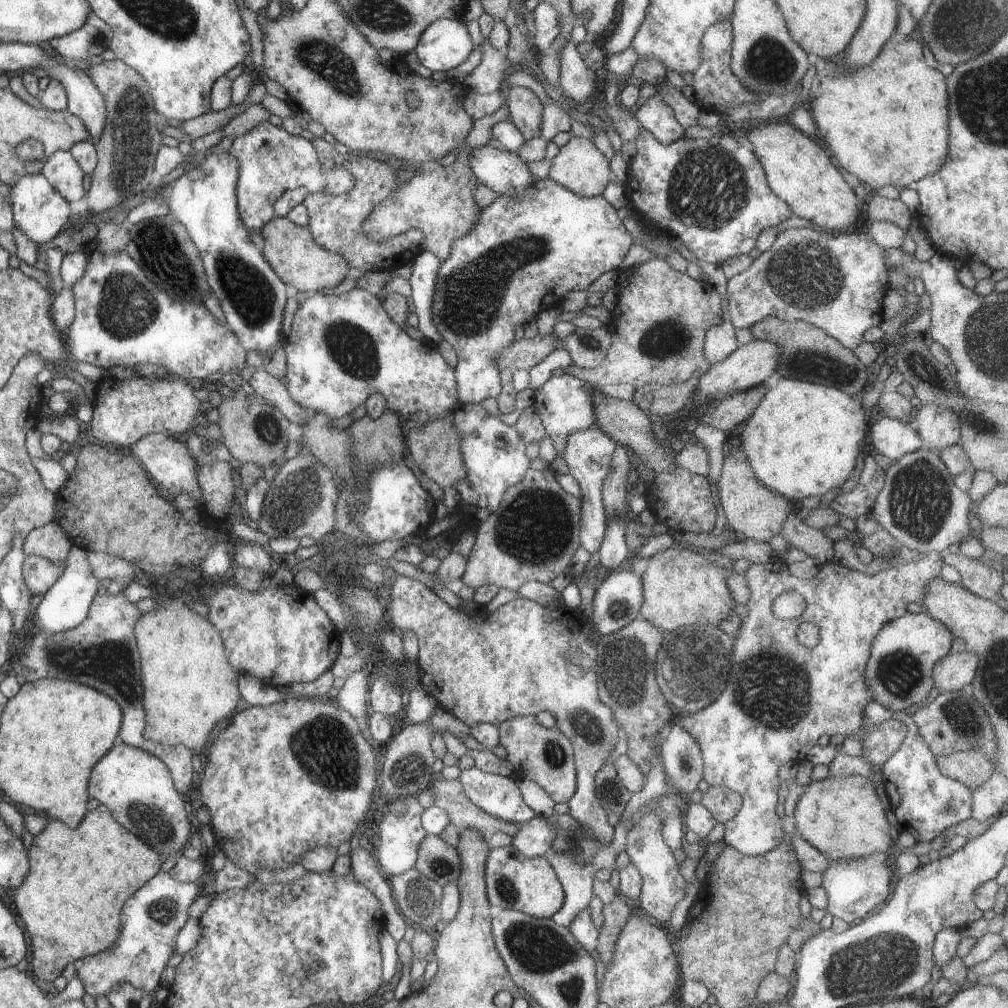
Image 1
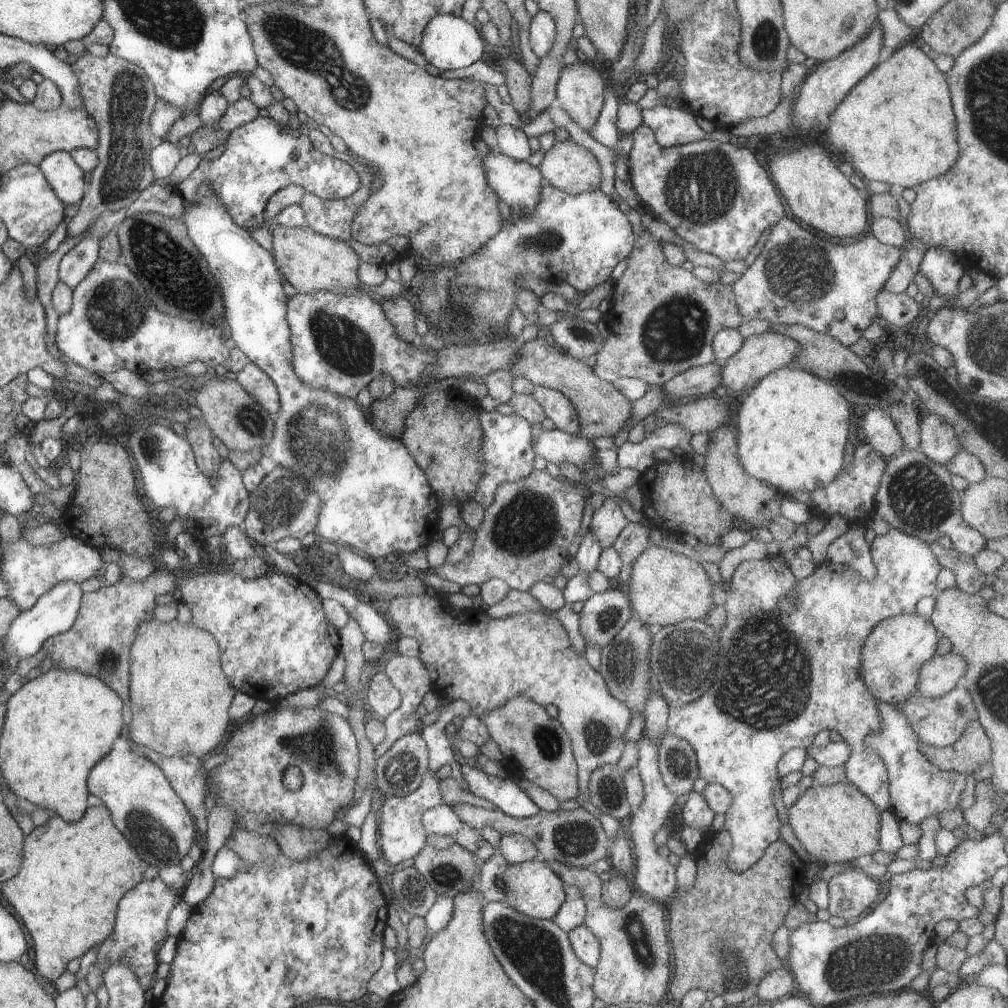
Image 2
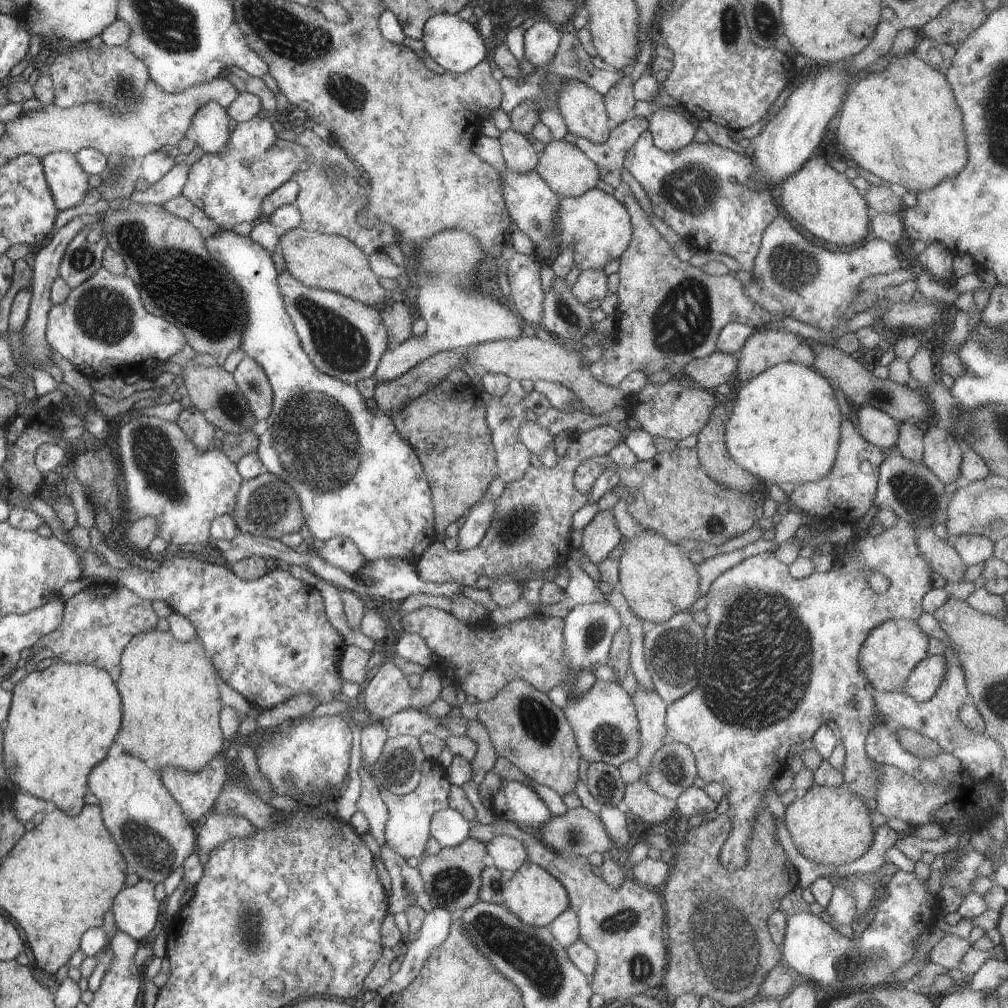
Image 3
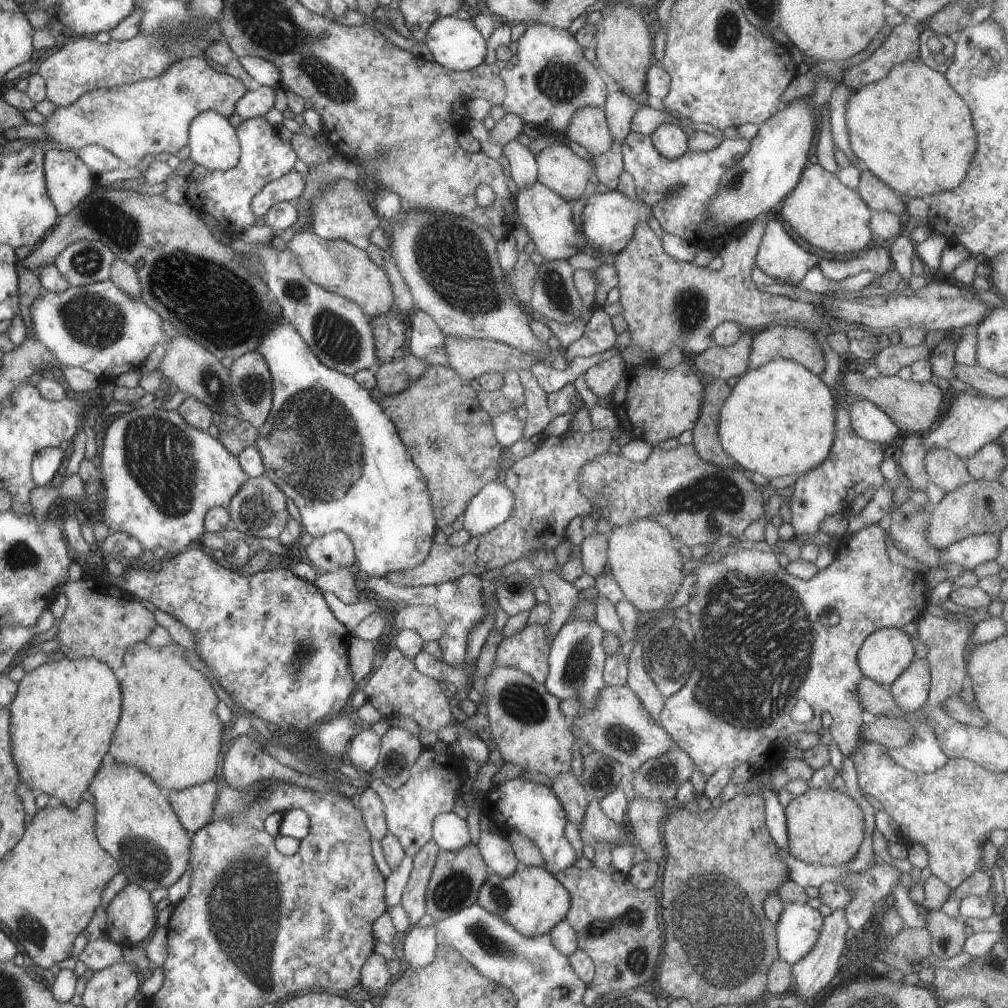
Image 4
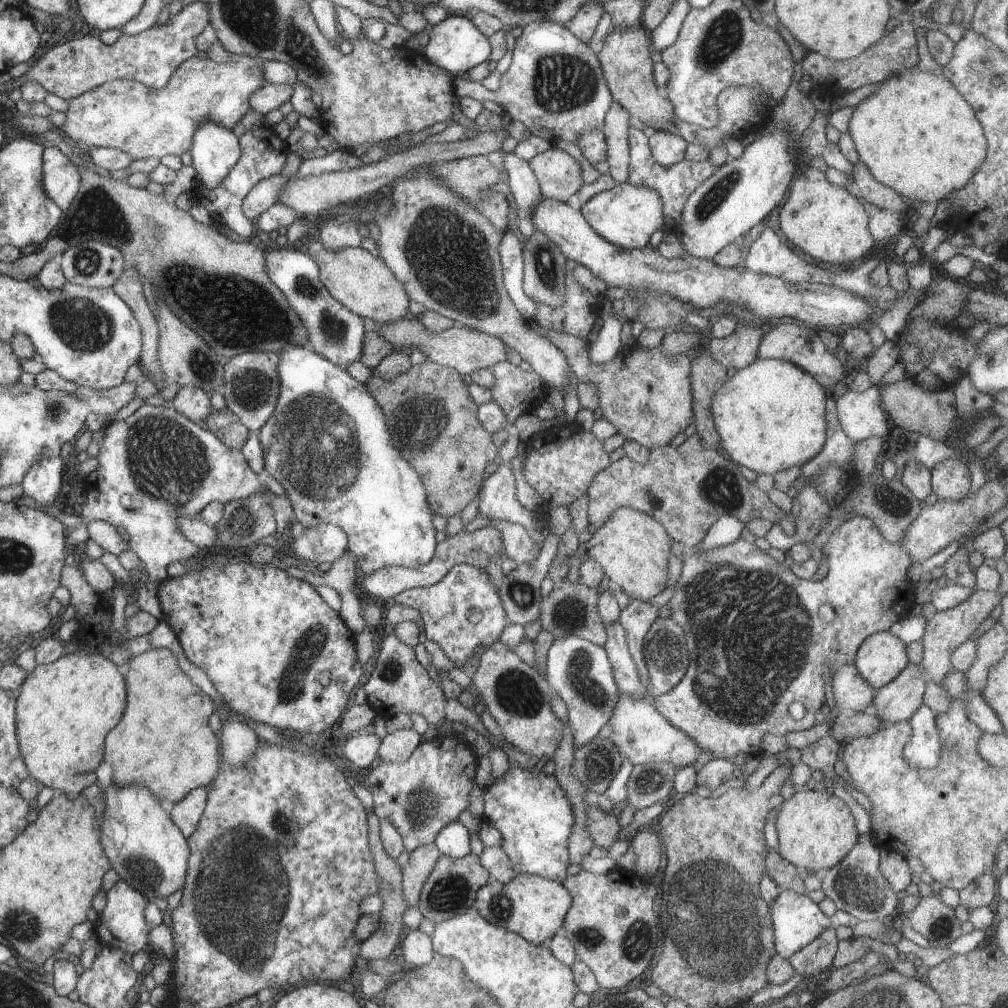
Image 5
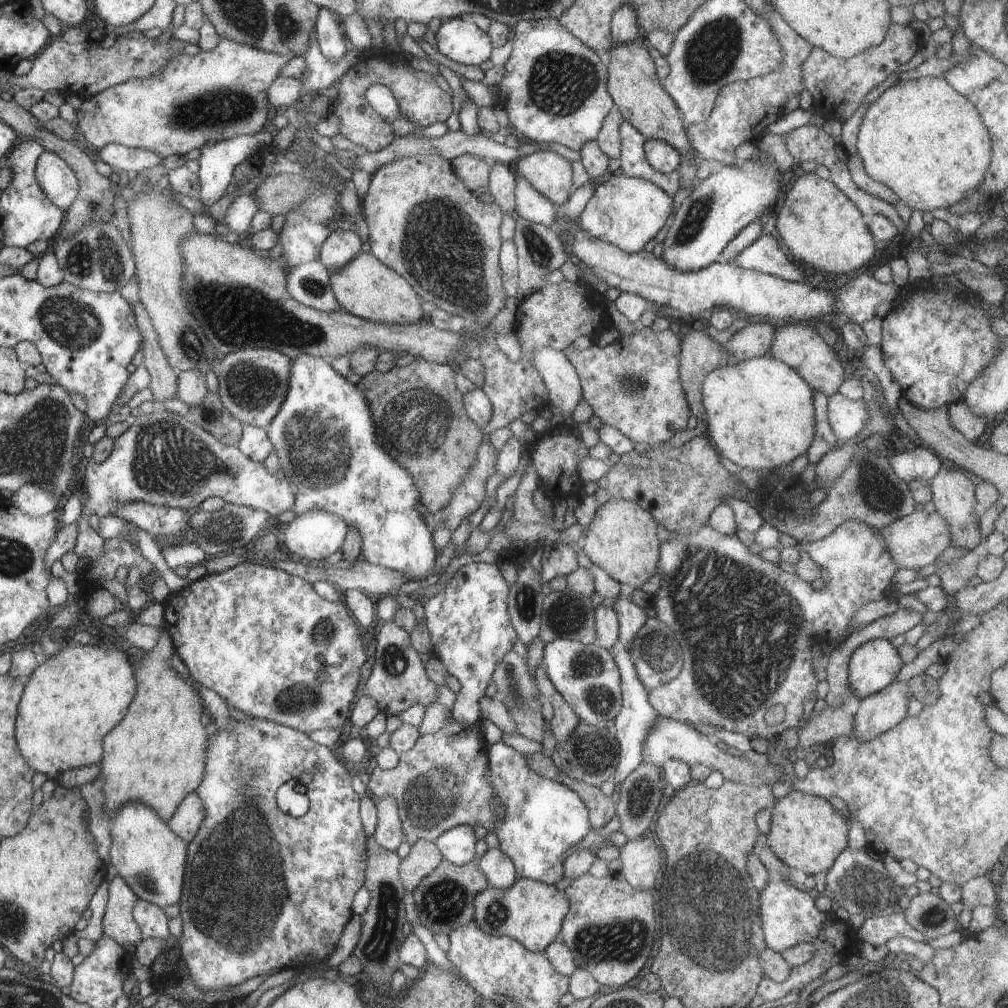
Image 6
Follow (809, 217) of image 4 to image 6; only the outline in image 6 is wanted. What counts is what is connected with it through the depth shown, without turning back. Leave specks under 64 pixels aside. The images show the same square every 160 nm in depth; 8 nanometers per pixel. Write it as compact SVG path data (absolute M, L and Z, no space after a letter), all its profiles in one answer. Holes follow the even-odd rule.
M816 173L799 175L790 191L784 198L784 204L778 214L778 237L788 246L794 260L806 262L808 266L822 270L826 274L834 274L840 280L850 278L850 274L862 266L866 266L874 256L875 238L862 219L863 213L832 180L822 179Z

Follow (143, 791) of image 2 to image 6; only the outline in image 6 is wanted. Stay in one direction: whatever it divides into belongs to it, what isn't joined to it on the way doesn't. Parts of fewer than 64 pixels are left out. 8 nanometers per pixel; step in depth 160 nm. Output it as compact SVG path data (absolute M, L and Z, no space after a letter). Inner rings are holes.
M130 801L114 812L111 828L110 863L118 870L135 895L162 908L181 902L186 876L186 844L176 834L156 809L142 801Z

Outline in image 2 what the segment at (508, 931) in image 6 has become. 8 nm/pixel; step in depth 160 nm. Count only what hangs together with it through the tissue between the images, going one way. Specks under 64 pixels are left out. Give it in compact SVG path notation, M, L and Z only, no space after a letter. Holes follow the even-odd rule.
M494 851L480 864L479 881L477 887L489 903L502 903L533 919L552 919L566 898L562 880L541 858L511 863L502 853Z

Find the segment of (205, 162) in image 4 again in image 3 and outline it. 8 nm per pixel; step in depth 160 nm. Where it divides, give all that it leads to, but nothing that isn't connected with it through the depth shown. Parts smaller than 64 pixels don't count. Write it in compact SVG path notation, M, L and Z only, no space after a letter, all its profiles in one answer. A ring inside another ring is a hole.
M210 101L203 104L191 122L197 136L196 145L200 145L205 153L220 152L230 138L228 120L227 109L219 102Z

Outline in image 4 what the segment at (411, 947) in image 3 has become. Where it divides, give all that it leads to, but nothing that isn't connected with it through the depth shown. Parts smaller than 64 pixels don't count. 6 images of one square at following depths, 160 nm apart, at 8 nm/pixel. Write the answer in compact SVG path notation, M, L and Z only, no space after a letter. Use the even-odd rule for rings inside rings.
M436 922L429 927L416 925L404 938L403 968L420 968L430 964L436 956L439 942L437 941Z

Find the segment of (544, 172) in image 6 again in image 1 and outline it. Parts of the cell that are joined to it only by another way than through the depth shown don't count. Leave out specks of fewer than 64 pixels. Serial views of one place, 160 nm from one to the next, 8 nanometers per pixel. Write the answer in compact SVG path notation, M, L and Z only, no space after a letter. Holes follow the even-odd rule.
M572 136L569 142L559 149L558 155L553 158L552 168L549 172L550 179L578 196L588 198L602 195L611 186L612 171L609 167L609 160L596 148L592 140Z

